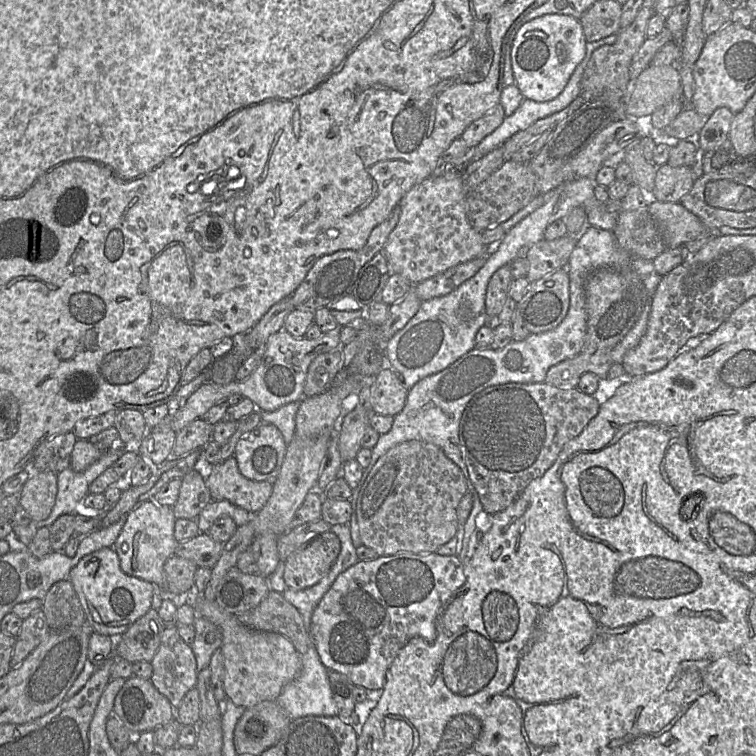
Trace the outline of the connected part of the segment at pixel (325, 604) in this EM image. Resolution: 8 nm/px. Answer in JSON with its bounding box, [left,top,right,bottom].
[309,552,465,689]

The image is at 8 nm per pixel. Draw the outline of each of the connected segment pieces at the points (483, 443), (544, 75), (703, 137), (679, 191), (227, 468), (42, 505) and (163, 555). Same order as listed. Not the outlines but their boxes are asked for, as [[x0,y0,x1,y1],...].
[[459,382,600,515],[511,14,586,102],[698,107,734,151],[653,163,694,203],[205,456,273,514],[19,471,57,521],[114,499,179,587]]

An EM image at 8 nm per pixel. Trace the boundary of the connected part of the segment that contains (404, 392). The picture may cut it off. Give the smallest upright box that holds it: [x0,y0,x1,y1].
[371,369,409,416]

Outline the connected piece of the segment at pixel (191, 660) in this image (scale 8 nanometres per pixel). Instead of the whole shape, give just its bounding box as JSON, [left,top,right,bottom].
[150,626,198,709]

